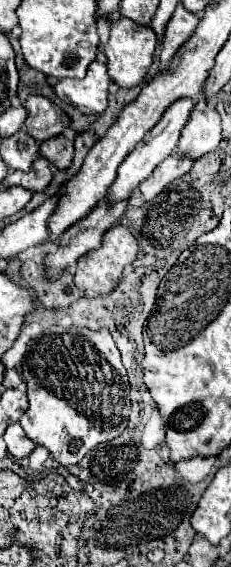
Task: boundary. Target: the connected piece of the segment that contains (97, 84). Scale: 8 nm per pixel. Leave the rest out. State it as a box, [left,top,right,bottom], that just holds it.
[55,61,111,115]

